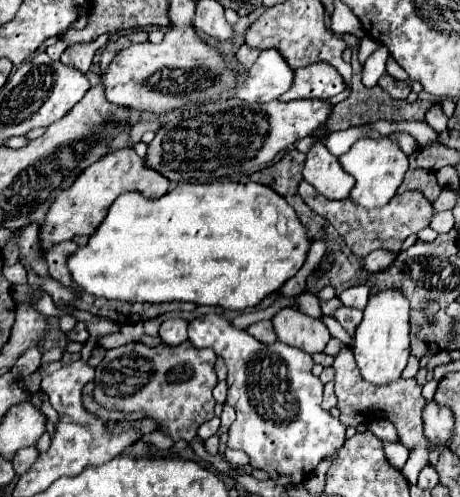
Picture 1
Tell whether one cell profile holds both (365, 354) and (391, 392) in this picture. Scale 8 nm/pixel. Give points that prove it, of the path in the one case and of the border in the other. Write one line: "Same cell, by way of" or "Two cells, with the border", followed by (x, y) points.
Two cells, with the border (350, 346), (350, 349), (354, 352), (354, 357), (362, 377), (366, 381), (385, 385), (401, 378)

